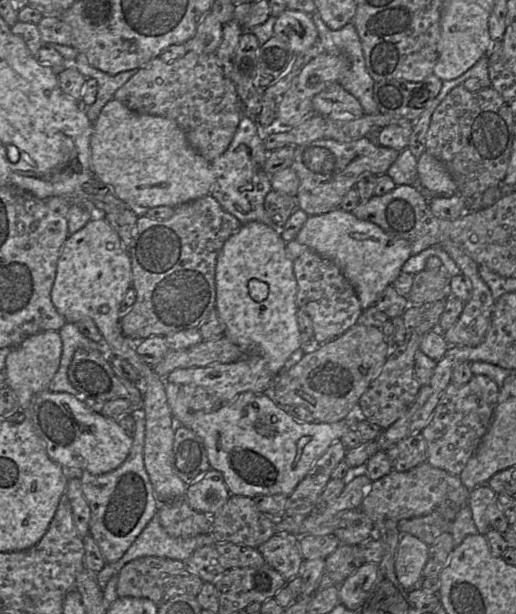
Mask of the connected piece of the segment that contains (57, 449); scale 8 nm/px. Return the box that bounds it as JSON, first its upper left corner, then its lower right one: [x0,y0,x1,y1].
[23,389,133,475]

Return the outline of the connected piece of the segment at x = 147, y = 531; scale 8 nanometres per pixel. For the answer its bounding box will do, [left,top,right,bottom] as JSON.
[96,512,215,589]

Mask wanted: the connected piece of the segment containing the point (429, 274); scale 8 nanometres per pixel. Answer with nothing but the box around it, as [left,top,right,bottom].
[407,266,450,305]

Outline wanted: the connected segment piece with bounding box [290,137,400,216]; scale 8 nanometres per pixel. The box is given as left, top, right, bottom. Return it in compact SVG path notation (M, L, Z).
M369 137L350 142L323 138L295 146L294 161L290 167L295 170L300 182L296 195L297 208L308 216L321 215L340 208L344 196L363 175L379 176L387 173L399 153L395 149L380 146Z

